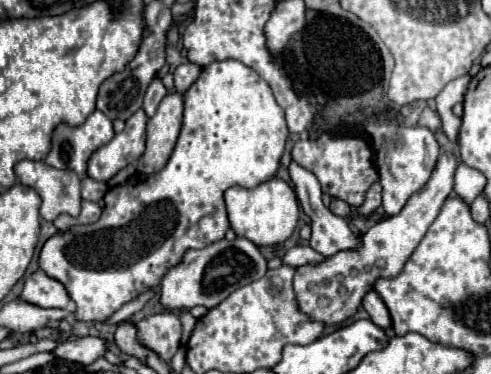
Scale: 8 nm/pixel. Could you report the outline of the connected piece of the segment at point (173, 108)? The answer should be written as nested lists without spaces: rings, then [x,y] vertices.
[[[172,93],[166,95],[154,117],[148,119],[146,125],[146,151],[136,161],[136,171],[144,175],[152,175],[160,171],[178,139],[182,125],[182,95]]]

